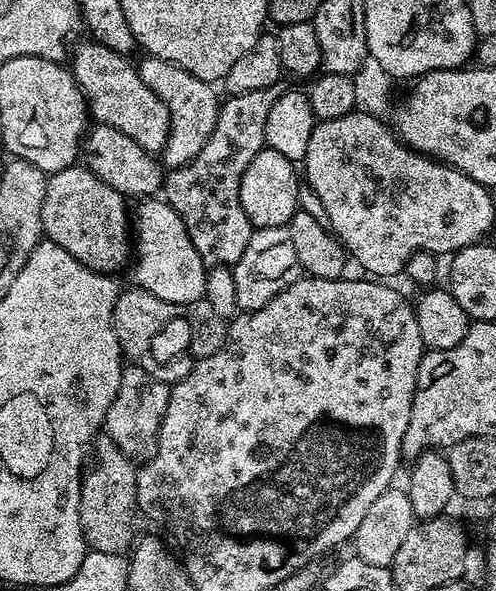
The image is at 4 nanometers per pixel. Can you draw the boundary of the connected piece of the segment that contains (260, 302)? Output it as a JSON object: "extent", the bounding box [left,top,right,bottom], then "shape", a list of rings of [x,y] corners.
{"extent":[232,225,303,311],"shape":[[[284,225],[255,229],[252,239],[248,239],[244,255],[240,255],[232,270],[236,285],[236,303],[242,311],[264,307],[264,303],[276,299],[280,291],[284,291],[303,276],[300,259],[296,259],[296,246],[292,243],[292,235]]]}

